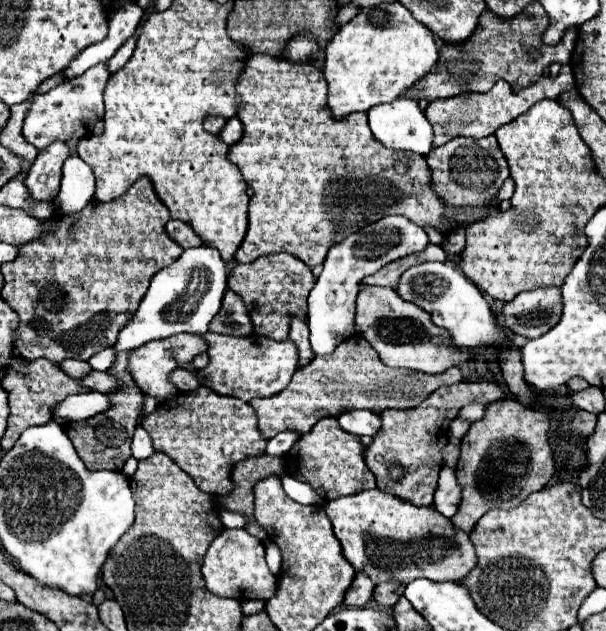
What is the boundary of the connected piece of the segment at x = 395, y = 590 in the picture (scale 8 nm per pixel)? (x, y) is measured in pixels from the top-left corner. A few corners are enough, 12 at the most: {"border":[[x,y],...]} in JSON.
{"border":[[379,584],[373,590],[373,600],[391,608],[403,594],[403,584]]}

